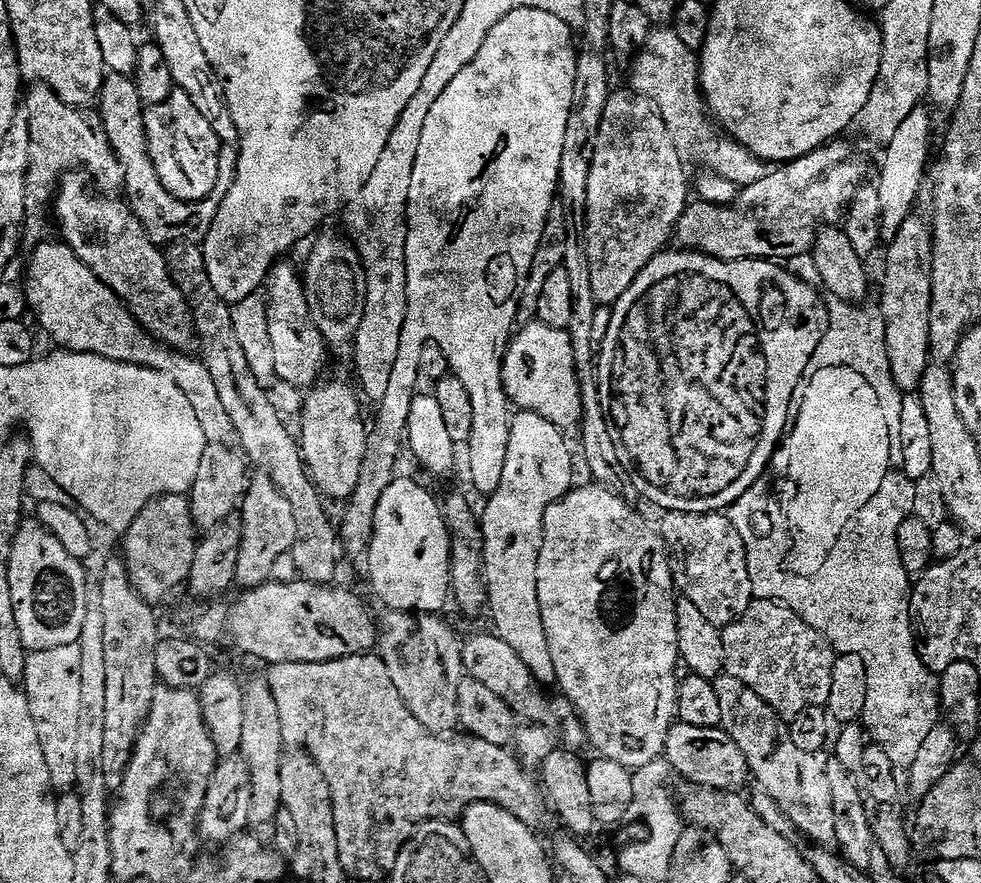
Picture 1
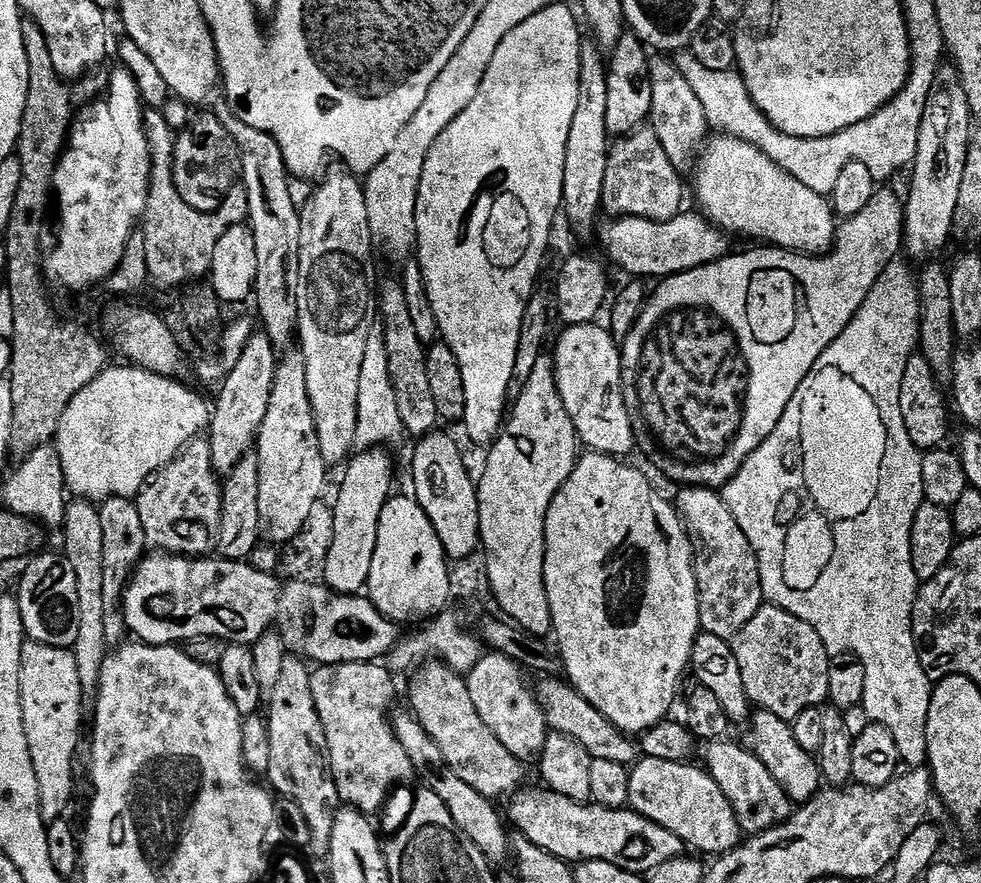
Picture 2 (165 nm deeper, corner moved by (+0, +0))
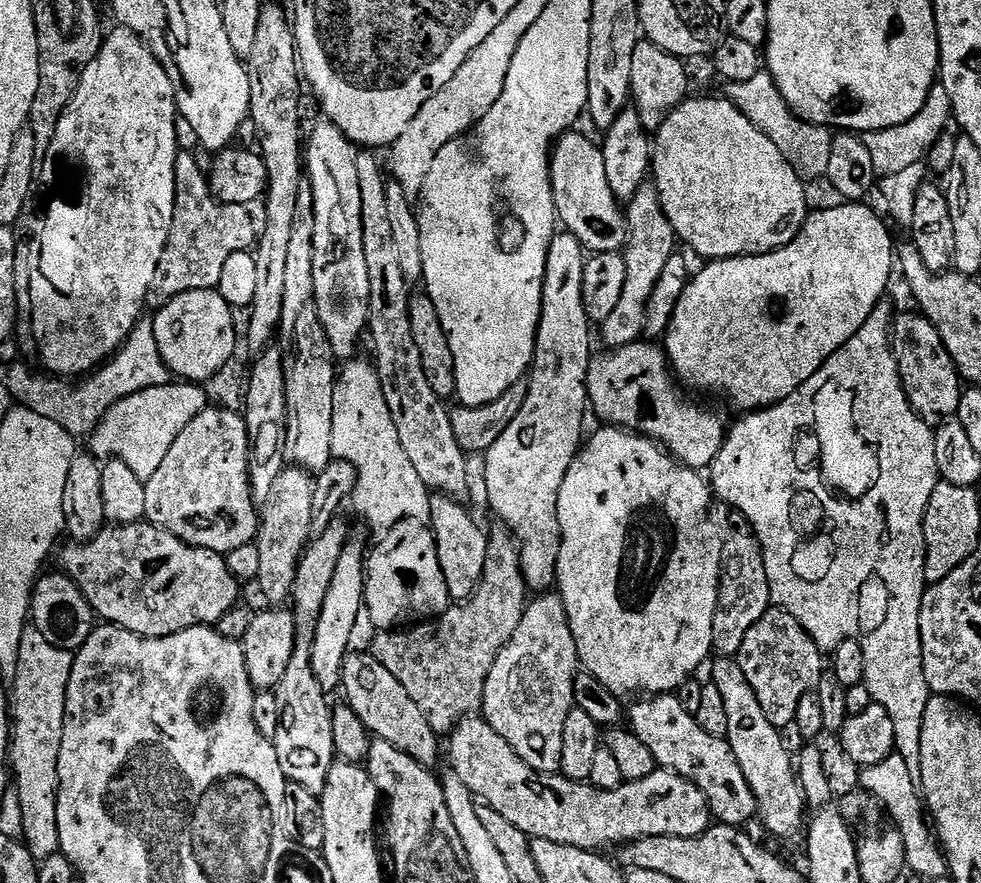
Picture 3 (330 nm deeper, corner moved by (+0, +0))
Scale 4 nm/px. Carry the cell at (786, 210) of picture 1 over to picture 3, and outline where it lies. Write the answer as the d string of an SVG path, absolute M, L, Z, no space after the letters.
M569 130L556 141L551 153L552 193L554 206L559 223L570 235L578 238L578 242L589 253L620 252L628 242L628 221L621 201L614 198L610 190L610 182L606 179L606 162L602 162L601 145L584 136L579 136L576 130Z

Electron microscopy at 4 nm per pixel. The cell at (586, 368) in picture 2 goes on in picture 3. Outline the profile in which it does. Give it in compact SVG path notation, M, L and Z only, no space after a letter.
M637 342L630 346L622 346L621 348L613 348L603 353L593 355L592 361L588 363L588 403L593 413L597 412L601 416L605 425L613 428L622 428L625 430L635 430L639 435L646 436L650 440L659 442L667 451L672 453L675 460L687 466L687 468L695 468L697 470L711 469L714 458L718 454L718 450L722 450L724 445L724 437L726 435L726 423L724 424L724 416L720 412L715 412L712 408L699 408L692 400L687 400L683 396L685 393L678 387L677 381L674 379L674 373L669 365L668 357L661 345L656 342Z

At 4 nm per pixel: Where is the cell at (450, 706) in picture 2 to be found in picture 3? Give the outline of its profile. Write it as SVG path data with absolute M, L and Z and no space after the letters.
M476 714L462 721L450 733L450 740L452 745L449 748L447 745L446 748L446 756L452 759L450 767L466 782L475 799L498 810L502 818L507 818L513 826L518 826L518 830L522 830L522 834L532 840L558 842L562 846L589 850L608 850L604 848L615 849L617 846L629 844L632 840L650 836L690 838L705 832L714 820L706 794L698 786L694 786L694 782L682 778L677 772L657 770L641 780L624 782L616 789L598 789L589 782L580 783L568 780L561 774L539 772L526 766L526 762L522 762L522 758L514 754L510 742L506 742L506 738L502 738L502 734L494 730L494 726L490 726L487 720Z

